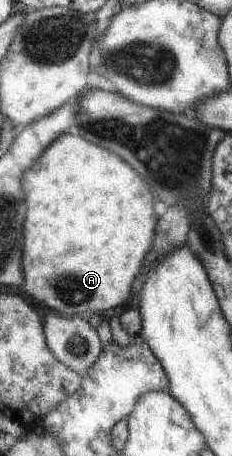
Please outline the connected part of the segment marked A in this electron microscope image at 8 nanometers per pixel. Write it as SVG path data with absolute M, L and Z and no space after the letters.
M64 133L58 137L34 163L24 171L22 177L22 191L24 191L24 203L28 205L26 221L24 221L24 253L22 253L22 271L24 271L24 291L38 303L44 303L46 307L58 311L64 316L89 316L92 314L108 315L116 313L128 305L132 297L133 283L139 278L145 258L150 254L151 248L156 241L158 232L159 215L154 203L154 195L150 193L148 185L140 181L140 175L118 155L104 149L104 147L94 145L80 137L78 133Z

